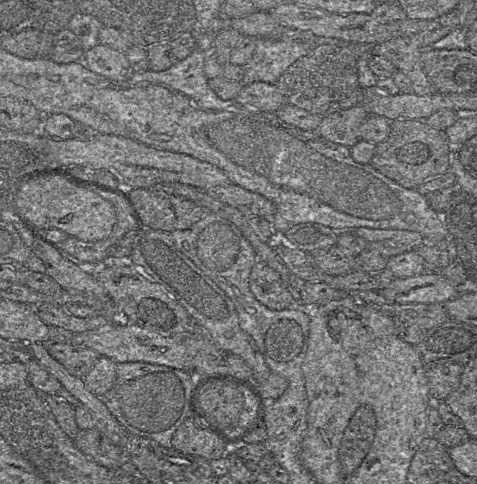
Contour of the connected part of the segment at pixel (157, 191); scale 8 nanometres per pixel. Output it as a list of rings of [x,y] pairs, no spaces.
[[[134,188],[129,196],[141,226],[163,232],[185,230],[200,221],[206,210],[166,188]]]

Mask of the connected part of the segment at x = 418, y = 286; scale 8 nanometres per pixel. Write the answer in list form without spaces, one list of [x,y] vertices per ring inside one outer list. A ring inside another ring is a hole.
[[[427,272],[404,278],[395,278],[386,288],[377,290],[389,302],[397,304],[443,304],[459,295],[442,274]]]

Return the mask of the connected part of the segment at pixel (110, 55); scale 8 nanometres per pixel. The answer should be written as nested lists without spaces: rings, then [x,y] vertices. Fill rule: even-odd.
[[[103,44],[86,51],[83,63],[92,72],[117,82],[128,80],[134,73],[124,52]]]

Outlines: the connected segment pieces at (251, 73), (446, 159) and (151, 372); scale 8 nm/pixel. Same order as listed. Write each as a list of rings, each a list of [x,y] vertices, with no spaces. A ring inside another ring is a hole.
[[[304,33],[304,40],[284,41],[274,38],[259,38],[251,60],[244,66],[242,83],[254,82],[277,84],[284,72],[299,58],[323,44],[344,43],[337,39],[316,37]]]
[[[397,119],[391,121],[389,134],[376,146],[370,164],[406,189],[416,189],[450,169],[452,151],[444,131],[432,128],[422,120]]]
[[[145,362],[116,363],[116,379],[113,386],[99,398],[109,412],[128,433],[149,438],[165,448],[172,448],[172,436],[182,422],[191,417],[189,399],[196,377],[186,370]]]

